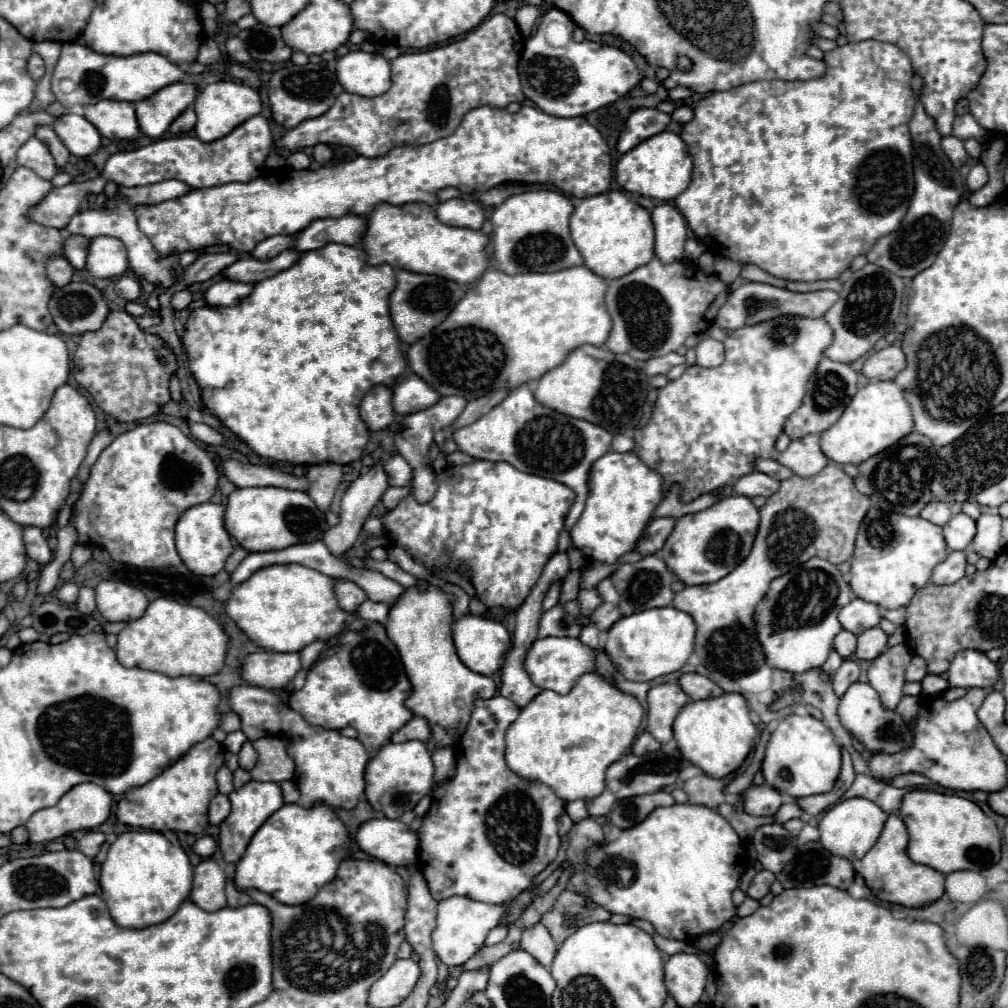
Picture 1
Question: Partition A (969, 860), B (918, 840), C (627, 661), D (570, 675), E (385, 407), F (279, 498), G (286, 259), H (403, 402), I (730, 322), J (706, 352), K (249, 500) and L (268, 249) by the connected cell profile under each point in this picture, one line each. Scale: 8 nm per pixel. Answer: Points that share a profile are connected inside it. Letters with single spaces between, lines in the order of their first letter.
A B
C
D
E
F K
G
H
I
J
L

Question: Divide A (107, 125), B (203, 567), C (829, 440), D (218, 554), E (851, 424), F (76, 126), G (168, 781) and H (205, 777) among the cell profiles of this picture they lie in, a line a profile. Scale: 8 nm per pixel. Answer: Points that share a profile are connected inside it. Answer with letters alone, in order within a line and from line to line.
A
B D
C E
F
G H

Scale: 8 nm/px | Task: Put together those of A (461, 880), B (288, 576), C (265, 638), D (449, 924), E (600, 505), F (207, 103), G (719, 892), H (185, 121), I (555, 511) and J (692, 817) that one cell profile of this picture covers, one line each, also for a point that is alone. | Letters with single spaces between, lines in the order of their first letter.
A
B C
D
E
F
G J
H
I

